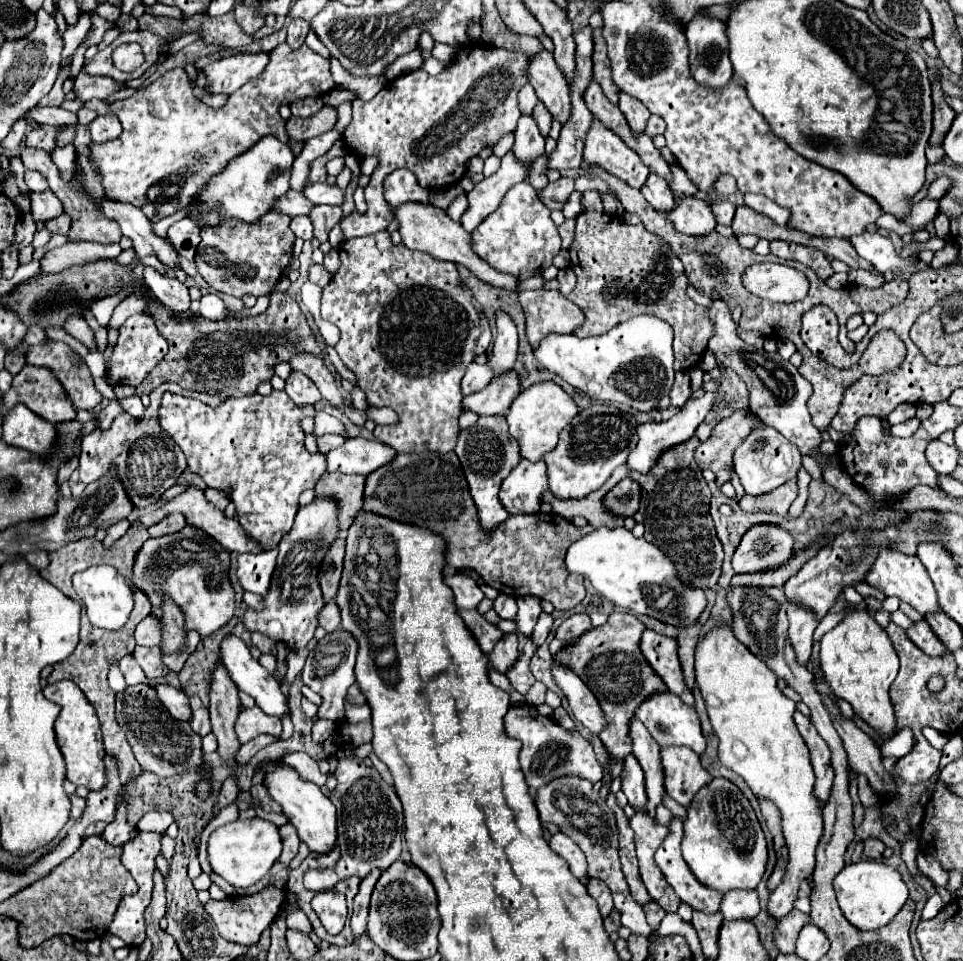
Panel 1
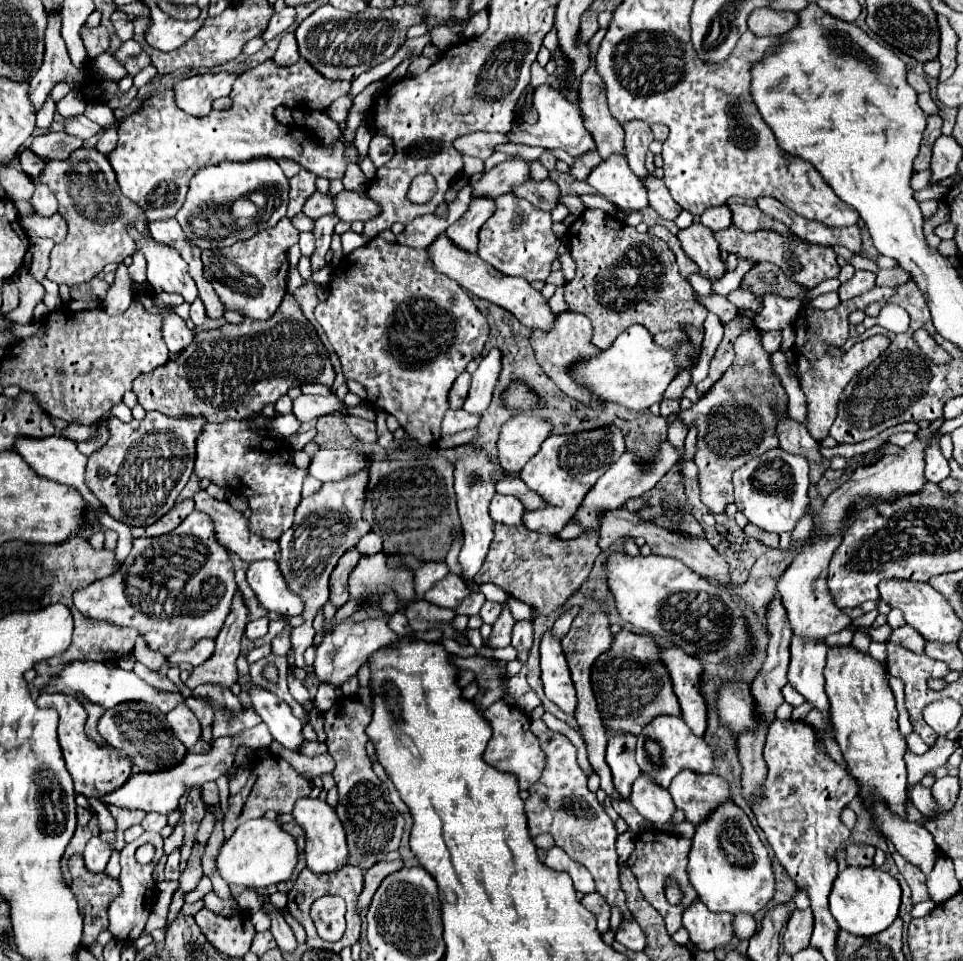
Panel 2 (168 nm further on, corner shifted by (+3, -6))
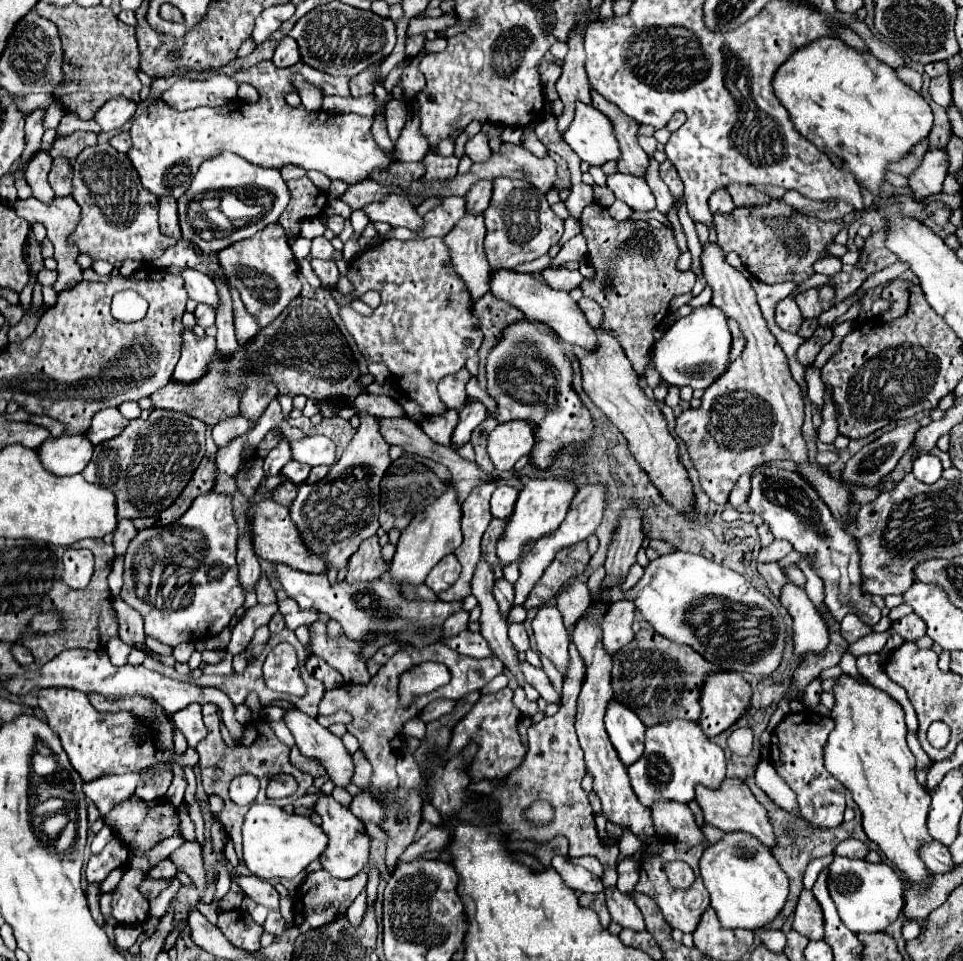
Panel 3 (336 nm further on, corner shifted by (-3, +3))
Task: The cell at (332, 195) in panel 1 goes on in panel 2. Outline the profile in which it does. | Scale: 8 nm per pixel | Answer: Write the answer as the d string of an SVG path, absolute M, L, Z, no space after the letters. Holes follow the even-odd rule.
M342 191L334 197L336 203L336 215L342 221L370 221L372 217L380 215L380 205L372 201L364 193L354 193L354 191Z

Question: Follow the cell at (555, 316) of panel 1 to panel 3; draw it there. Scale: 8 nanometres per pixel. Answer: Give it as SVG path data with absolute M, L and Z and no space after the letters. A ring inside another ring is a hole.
M594 328L596 332L596 350L586 350L580 346L572 346L574 354L580 362L582 370L582 388L588 398L610 418L610 422L624 432L630 452L638 460L638 464L648 472L650 480L662 492L662 496L676 506L678 510L692 514L692 484L684 466L678 462L678 446L666 428L666 420L656 406L638 386L638 378L632 370L630 360L622 352L622 346L616 338L602 332L602 328Z

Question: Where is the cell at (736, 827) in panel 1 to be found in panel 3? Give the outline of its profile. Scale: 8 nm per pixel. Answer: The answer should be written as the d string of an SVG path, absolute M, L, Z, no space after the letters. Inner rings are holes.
M724 832L722 840L706 846L700 858L700 874L710 892L712 908L724 928L756 930L768 926L782 910L788 896L788 876L778 860L756 836L748 832Z

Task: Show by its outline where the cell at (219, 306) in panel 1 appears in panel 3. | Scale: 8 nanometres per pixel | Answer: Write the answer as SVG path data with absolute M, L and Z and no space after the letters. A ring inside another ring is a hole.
M198 304L196 308L196 322L206 328L206 326L212 326L214 324L214 308L210 308L208 304Z

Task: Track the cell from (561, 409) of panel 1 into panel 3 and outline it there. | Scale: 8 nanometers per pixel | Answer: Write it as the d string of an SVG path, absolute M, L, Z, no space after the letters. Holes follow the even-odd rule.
M526 420L498 424L488 436L488 454L496 470L512 470L514 464L534 448L534 430Z

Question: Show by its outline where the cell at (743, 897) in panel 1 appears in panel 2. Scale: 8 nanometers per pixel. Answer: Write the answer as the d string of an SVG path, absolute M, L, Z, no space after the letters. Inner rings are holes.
M744 913L736 915L734 929L736 929L736 937L738 937L738 939L750 939L750 937L756 933L754 917L752 917L752 915L744 915Z

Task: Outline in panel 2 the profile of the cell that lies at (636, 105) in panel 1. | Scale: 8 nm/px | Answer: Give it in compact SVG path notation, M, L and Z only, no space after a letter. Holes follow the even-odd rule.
M628 121L624 123L624 131L626 131L626 141L624 141L626 161L630 169L644 181L648 177L648 171L644 167L644 155L648 151L648 145L654 141L652 131L644 121Z

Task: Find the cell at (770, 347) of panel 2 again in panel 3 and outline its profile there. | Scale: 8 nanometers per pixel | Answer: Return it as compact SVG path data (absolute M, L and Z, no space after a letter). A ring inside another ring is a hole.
M784 298L775 308L775 322L782 330L796 334L804 319L798 304L792 298Z

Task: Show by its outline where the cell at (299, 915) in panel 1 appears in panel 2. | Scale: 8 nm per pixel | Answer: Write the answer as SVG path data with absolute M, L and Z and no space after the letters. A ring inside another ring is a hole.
M256 911L254 915L250 915L252 925L256 927L256 931L268 931L270 929L270 919L266 911Z

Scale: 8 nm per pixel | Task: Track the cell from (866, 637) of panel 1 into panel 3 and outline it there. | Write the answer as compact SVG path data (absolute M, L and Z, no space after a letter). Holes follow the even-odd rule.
M842 674L834 678L834 698L836 704L832 708L832 720L836 722L836 728L832 730L824 760L828 772L840 780L850 792L854 802L860 806L862 812L862 826L866 836L876 842L886 858L890 858L908 878L908 882L914 884L930 884L932 874L924 866L924 862L918 856L918 848L924 842L930 842L930 834L926 830L926 816L930 808L930 792L918 786L916 776L914 776L914 756L906 744L906 722L904 722L904 710L902 706L888 696L884 690L872 686L864 678L856 678L850 674Z

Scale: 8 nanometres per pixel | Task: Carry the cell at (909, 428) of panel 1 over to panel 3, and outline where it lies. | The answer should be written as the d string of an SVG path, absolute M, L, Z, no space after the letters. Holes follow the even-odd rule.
M910 422L884 432L880 438L866 444L846 462L846 468L842 470L842 480L874 484L874 480L880 480L882 476L886 476L886 472L892 472L910 446L910 440L914 438L914 432L918 428L918 422Z

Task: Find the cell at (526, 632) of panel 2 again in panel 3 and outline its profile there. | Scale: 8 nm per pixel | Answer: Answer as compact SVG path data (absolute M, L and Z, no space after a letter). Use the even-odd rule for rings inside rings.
M510 624L508 626L508 636L510 636L510 640L512 640L512 644L514 644L514 648L518 650L518 652L526 652L528 648L530 648L530 642L528 642L528 632L526 632L526 628L524 628L524 624Z

